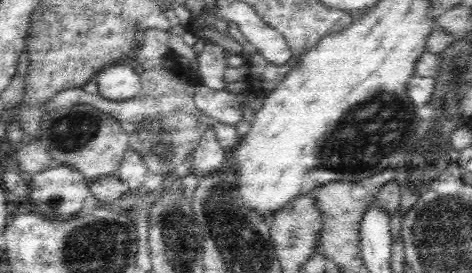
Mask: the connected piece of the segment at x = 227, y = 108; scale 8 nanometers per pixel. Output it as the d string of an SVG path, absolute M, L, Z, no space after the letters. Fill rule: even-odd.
M203 85L198 86L193 100L196 109L213 122L235 125L243 118L241 103L229 90L211 90Z

